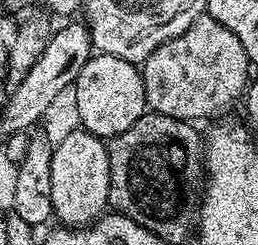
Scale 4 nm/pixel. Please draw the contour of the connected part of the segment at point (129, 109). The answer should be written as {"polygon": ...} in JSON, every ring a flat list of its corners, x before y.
{"polygon":[[97,53,90,57,83,69,79,71,71,89,72,93,73,101,77,104,77,117,81,120,78,121,80,128,85,129,88,133,94,133,96,137,102,139,108,139,127,131,127,127,131,127,131,123,135,123,135,119,139,119,147,112,140,68,136,64,116,58,115,55]]}

